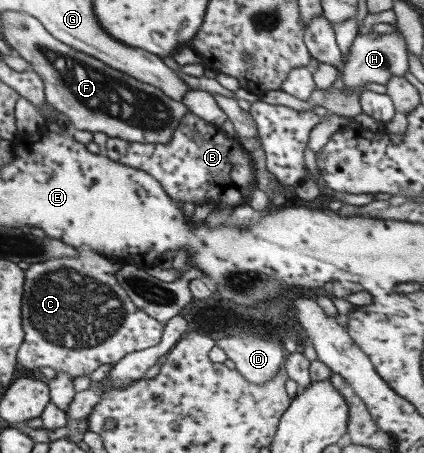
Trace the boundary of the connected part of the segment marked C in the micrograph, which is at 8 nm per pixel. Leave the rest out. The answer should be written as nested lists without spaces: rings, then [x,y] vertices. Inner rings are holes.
[[[83,248],[80,255],[73,258],[51,258],[31,264],[25,270],[22,302],[24,339],[16,354],[18,363],[27,370],[50,366],[75,378],[91,374],[101,364],[117,364],[129,352],[159,344],[164,324],[135,306],[116,278],[117,269],[119,264]]]

